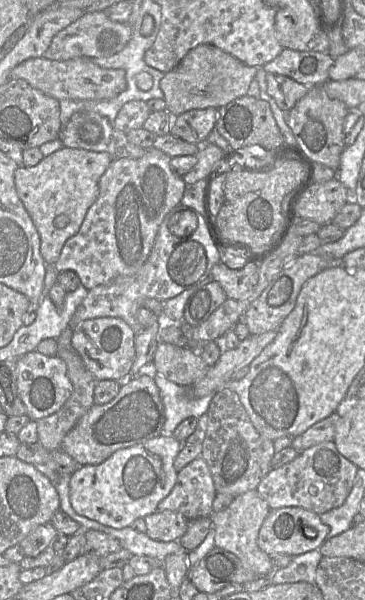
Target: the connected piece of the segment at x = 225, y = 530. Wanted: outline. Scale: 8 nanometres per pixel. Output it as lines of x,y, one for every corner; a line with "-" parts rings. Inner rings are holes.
250,490
235,497
226,509
210,516
215,529
215,546
236,555
246,568
259,576
269,576
275,570
271,557
258,546
259,531
270,510
258,490

